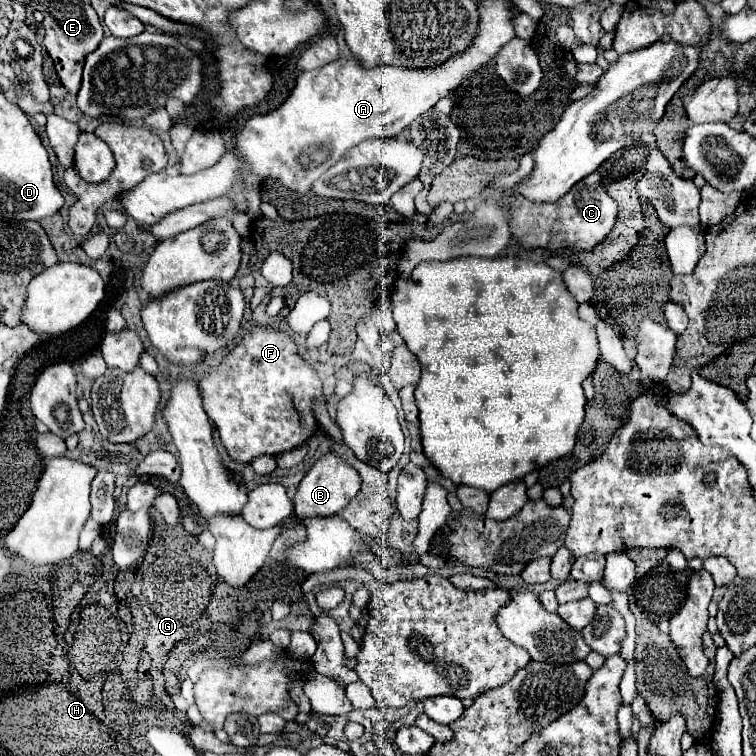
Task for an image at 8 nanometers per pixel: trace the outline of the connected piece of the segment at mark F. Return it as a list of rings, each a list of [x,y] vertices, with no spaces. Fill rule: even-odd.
[[[252,328],[242,344],[236,346],[218,368],[200,378],[200,394],[208,418],[218,428],[224,448],[236,462],[250,464],[250,460],[260,454],[294,450],[302,446],[318,428],[312,412],[312,400],[322,394],[322,382],[312,366],[298,356],[296,342],[274,328]]]

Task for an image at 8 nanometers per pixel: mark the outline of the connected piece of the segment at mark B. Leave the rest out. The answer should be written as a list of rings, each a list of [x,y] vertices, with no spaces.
[[[332,452],[324,454],[310,472],[302,478],[296,496],[294,496],[294,508],[300,518],[314,518],[314,516],[336,516],[340,510],[346,508],[346,504],[358,494],[362,484],[360,474],[340,458],[336,458]]]

